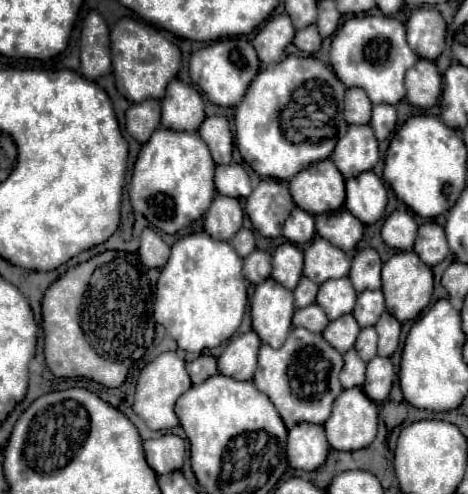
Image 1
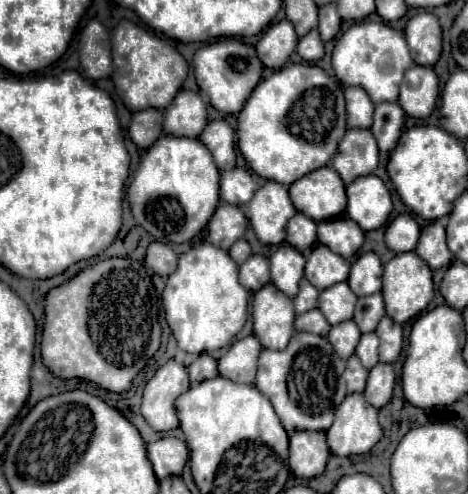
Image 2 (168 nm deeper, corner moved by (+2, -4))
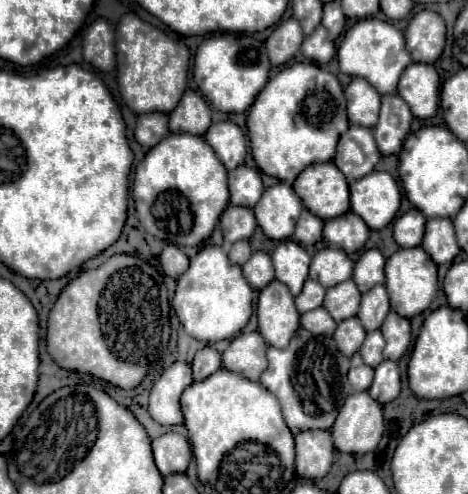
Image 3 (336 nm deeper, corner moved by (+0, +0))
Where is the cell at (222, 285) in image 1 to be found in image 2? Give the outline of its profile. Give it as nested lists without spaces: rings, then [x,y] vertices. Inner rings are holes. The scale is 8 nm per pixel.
[[[203,242],[199,246],[193,246],[185,254],[179,256],[175,272],[167,278],[165,290],[163,290],[163,308],[165,308],[165,320],[179,344],[181,350],[191,354],[201,352],[213,352],[223,346],[227,346],[243,328],[247,320],[247,300],[249,292],[239,284],[237,280],[237,264],[229,256],[227,250],[219,250],[217,246],[211,246],[209,242]]]

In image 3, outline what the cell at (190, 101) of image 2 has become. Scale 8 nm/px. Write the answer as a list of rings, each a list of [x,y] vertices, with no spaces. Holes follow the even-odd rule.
[[[187,90],[177,108],[169,114],[171,132],[187,132],[203,136],[209,126],[211,126],[209,104],[195,90]]]

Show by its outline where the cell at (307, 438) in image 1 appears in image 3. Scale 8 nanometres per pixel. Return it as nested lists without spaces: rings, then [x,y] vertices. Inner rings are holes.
[[[305,430],[295,436],[297,474],[301,478],[323,478],[333,464],[333,440],[329,430]]]

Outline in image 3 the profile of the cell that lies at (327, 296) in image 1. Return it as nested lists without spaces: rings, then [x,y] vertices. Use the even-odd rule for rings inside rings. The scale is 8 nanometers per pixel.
[[[345,280],[337,286],[331,286],[325,294],[325,302],[323,308],[329,310],[329,314],[333,316],[335,322],[341,322],[345,318],[353,318],[359,310],[359,300],[361,300],[361,292],[357,290],[353,280]]]

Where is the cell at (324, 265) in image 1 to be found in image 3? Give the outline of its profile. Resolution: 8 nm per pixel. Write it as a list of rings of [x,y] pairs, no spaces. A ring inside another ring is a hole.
[[[323,248],[313,256],[309,278],[321,282],[325,288],[331,288],[343,280],[349,280],[353,274],[353,262],[339,248]]]

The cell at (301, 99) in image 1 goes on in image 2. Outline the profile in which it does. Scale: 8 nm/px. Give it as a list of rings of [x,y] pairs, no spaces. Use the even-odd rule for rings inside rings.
[[[287,64],[275,70],[269,78],[263,78],[263,82],[259,82],[259,86],[255,86],[251,92],[251,98],[247,98],[247,106],[243,106],[237,116],[237,146],[255,174],[291,186],[291,182],[303,178],[303,174],[309,174],[311,170],[331,162],[345,130],[345,100],[341,84],[325,74],[325,70],[319,66]]]

